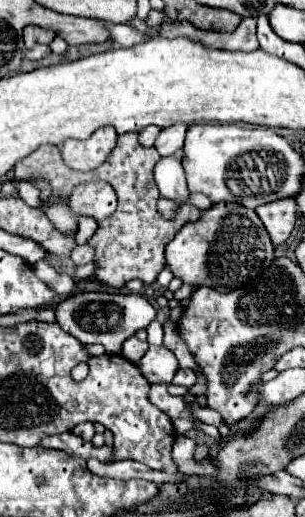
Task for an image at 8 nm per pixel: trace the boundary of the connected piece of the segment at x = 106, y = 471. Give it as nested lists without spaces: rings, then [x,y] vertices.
[[[87,460],[87,468],[97,474],[97,476],[113,476],[119,480],[133,480],[133,478],[143,478],[143,480],[151,480],[151,482],[179,482],[181,474],[167,474],[167,472],[155,472],[151,468],[145,468],[139,462],[133,460],[123,460],[123,462],[115,462],[115,464],[103,464],[99,460]]]

